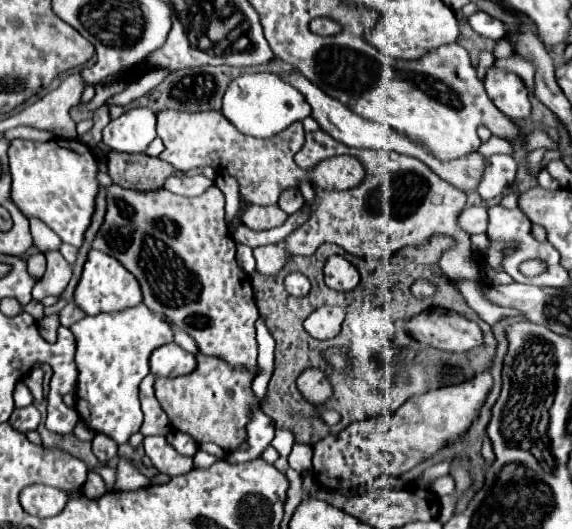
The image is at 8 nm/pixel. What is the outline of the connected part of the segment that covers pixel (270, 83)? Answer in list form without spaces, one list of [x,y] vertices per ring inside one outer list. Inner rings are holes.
[[[243,74],[231,80],[223,96],[223,114],[243,134],[249,134],[255,138],[269,138],[285,130],[289,124],[309,116],[311,108],[297,88],[277,78],[275,74]]]

